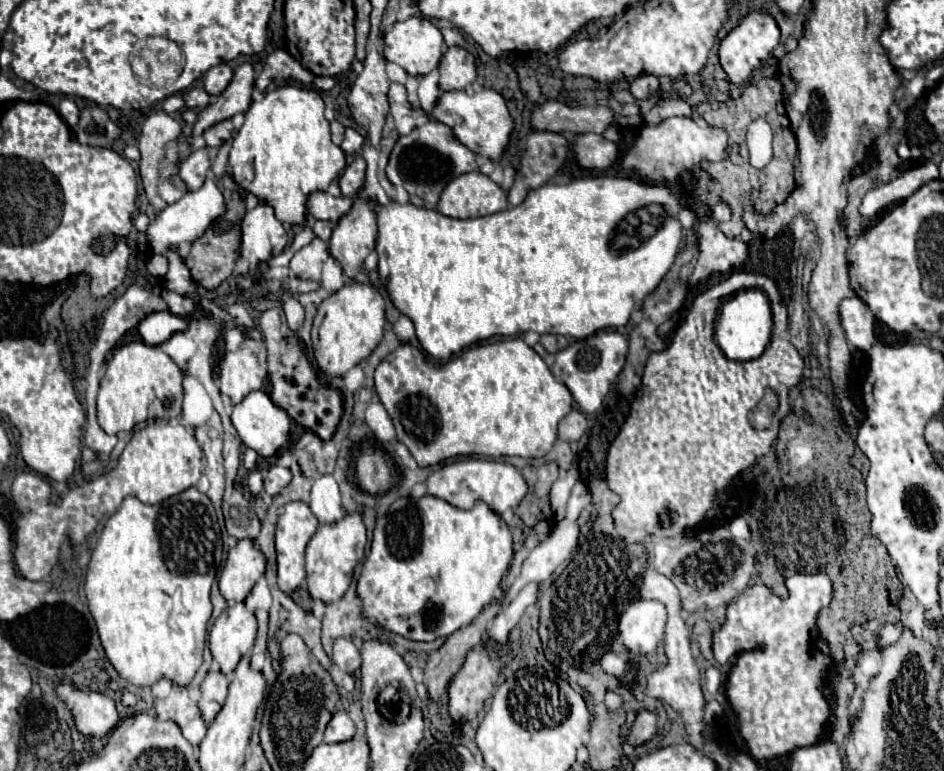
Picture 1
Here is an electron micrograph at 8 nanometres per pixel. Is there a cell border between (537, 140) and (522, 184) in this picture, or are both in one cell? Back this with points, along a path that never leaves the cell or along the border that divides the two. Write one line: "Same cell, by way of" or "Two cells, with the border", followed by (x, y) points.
Same cell, by way of (526, 162)

